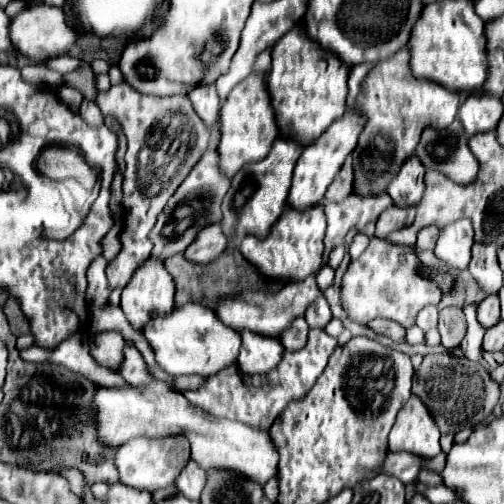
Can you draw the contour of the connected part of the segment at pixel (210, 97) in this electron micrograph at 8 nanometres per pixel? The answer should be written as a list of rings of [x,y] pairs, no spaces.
[[[198,85],[188,93],[188,99],[192,101],[192,107],[196,109],[198,117],[204,121],[204,125],[212,127],[216,121],[216,113],[218,113],[218,105],[220,99],[216,95],[216,87],[214,85]]]

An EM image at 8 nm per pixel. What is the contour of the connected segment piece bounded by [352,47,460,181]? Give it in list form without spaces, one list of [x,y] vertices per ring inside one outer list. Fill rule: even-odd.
[[[400,49],[394,57],[380,61],[362,81],[362,91],[358,95],[356,109],[364,113],[366,127],[360,133],[358,147],[354,149],[354,169],[358,175],[366,175],[370,179],[376,177],[392,177],[398,173],[400,165],[414,155],[414,149],[420,141],[420,133],[426,125],[440,125],[442,121],[454,121],[456,111],[460,107],[460,97],[440,83],[432,83],[428,79],[416,79],[412,71],[408,71],[410,53],[408,49]]]

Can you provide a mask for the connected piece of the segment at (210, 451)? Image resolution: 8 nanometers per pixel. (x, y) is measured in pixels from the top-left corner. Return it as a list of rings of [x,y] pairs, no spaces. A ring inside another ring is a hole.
[[[152,381],[142,387],[98,387],[88,403],[88,411],[96,419],[98,443],[104,447],[120,447],[132,437],[156,439],[184,435],[190,443],[192,461],[196,461],[202,469],[232,469],[260,483],[266,483],[276,475],[280,455],[276,455],[276,445],[272,445],[268,431],[258,431],[244,423],[212,417],[206,411],[190,405],[182,393],[172,391],[162,381]]]

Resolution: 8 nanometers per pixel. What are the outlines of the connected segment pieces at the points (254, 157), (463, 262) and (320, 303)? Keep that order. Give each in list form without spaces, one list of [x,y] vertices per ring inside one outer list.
[[[252,73],[230,91],[222,107],[220,131],[222,137],[218,145],[219,165],[226,177],[234,177],[248,161],[262,161],[268,155],[274,139],[278,137],[278,129],[276,129],[274,109],[268,101],[264,75]]]
[[[468,219],[450,223],[440,231],[434,255],[454,269],[466,269],[470,263],[470,249],[474,245],[474,231]]]
[[[318,297],[316,301],[312,301],[312,305],[308,305],[308,309],[304,313],[304,319],[308,321],[310,327],[324,329],[324,325],[332,319],[332,313],[330,313],[330,307],[328,307],[326,299]]]

